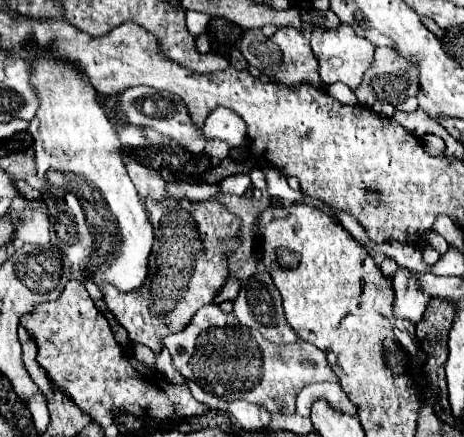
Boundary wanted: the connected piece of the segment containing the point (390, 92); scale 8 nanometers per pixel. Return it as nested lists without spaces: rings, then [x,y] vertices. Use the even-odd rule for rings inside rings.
[[[377,49],[371,67],[363,75],[363,83],[355,89],[355,95],[363,107],[371,107],[375,101],[385,101],[397,107],[413,97],[417,89],[417,69],[395,49]]]

